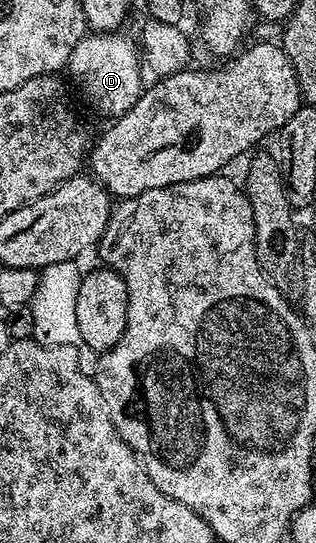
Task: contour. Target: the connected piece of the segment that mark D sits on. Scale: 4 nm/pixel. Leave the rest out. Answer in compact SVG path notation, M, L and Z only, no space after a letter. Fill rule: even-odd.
M122 32L89 33L78 41L68 61L68 74L82 93L99 109L118 117L135 105L143 90L141 55L138 46Z

